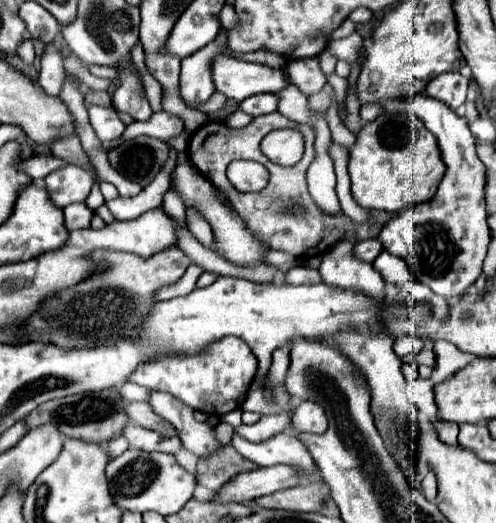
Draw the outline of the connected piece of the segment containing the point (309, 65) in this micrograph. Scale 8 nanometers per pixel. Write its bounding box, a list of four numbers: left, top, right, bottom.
[286,57,326,97]

